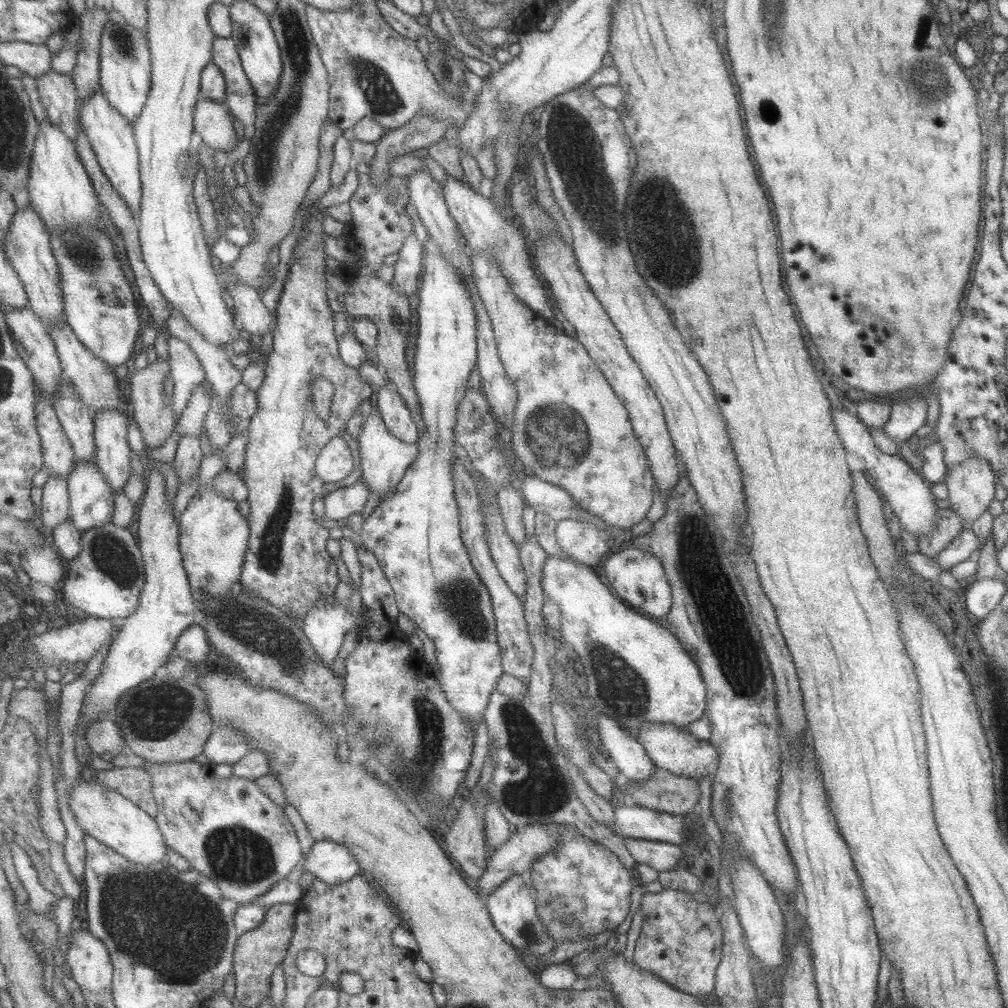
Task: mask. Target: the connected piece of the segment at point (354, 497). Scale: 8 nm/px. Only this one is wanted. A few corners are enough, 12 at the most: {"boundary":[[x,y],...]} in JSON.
{"boundary":[[359,482],[323,498],[325,517],[348,519],[361,512],[372,492]]}

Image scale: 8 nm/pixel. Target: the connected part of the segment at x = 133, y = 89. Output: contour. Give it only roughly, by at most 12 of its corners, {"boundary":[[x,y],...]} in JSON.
{"boundary":[[111,5],[100,75],[109,102],[134,125],[152,89],[141,29]]}

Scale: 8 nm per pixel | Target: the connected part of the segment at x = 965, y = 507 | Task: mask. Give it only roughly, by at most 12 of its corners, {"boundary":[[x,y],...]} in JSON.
{"boundary":[[982,458],[947,470],[949,509],[963,529],[987,510],[997,482]]}

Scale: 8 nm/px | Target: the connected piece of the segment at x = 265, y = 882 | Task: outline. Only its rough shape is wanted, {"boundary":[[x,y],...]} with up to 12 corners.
{"boundary":[[212,762],[153,763],[168,846],[240,905],[305,852],[283,807]]}

